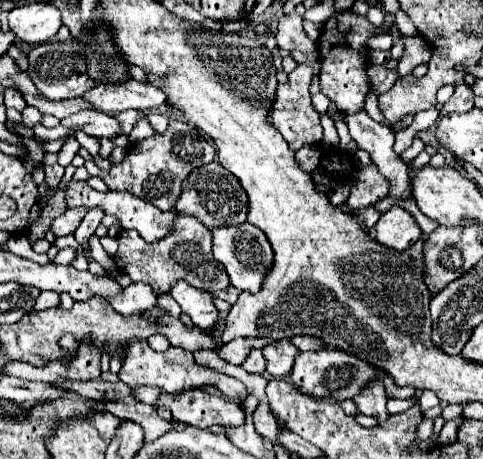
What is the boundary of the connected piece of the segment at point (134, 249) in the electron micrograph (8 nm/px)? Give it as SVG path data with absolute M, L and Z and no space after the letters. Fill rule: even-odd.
M174 211L174 229L162 237L160 241L146 243L136 231L122 231L118 237L118 253L116 253L116 265L132 279L132 281L144 281L150 283L154 293L166 293L170 291L178 279L186 279L190 285L204 289L204 291L218 291L230 287L230 279L226 269L214 261L212 255L212 231L206 229L196 217L190 217L186 213Z

